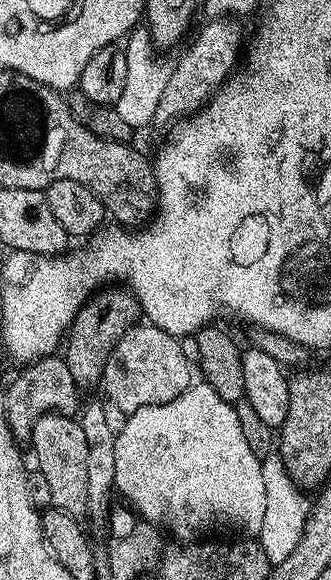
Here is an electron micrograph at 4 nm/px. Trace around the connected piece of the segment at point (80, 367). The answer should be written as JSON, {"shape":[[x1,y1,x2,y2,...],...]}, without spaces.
{"shape":[[127,289,97,290,81,307,67,332,66,346,62,351,62,357,74,377,77,388,92,387,95,383,97,386,103,380,106,361,110,361,110,353,116,347,116,342,131,327,137,326,141,315,139,301]]}

